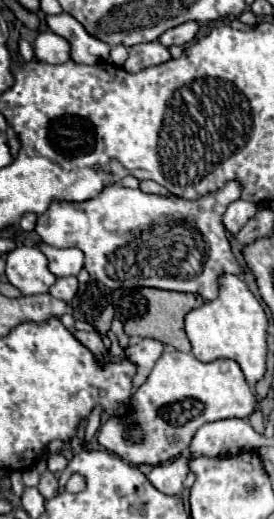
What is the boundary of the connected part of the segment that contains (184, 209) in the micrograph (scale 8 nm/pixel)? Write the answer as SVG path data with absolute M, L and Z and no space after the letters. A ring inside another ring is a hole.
M236 181L226 183L218 193L208 193L202 201L148 195L140 189L126 189L114 183L88 201L74 203L54 199L50 207L38 215L34 231L52 247L82 249L86 271L94 281L110 289L124 285L158 287L196 293L210 301L218 295L220 273L242 273L222 225L224 209L236 199L240 199L240 185ZM196 221L208 221L208 241Z

